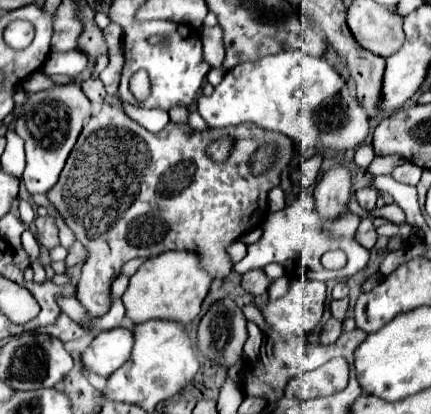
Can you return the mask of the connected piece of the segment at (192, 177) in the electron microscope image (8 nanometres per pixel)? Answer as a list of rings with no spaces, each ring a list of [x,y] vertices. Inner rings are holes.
[[[106,97],[102,109],[88,119],[80,137],[68,155],[64,171],[58,183],[46,193],[48,201],[56,207],[64,223],[72,229],[76,239],[88,249],[82,265],[82,277],[78,281],[76,297],[88,309],[92,317],[100,317],[110,309],[110,285],[120,275],[120,267],[134,257],[152,257],[162,251],[190,251],[198,255],[200,267],[214,279],[224,279],[232,271],[232,263],[226,255],[226,247],[254,227],[260,227],[268,215],[268,191],[280,183],[280,173],[290,165],[294,157],[294,145],[290,137],[282,133],[268,133],[268,129],[256,129],[254,125],[236,125],[232,131],[206,129],[194,131],[184,123],[168,123],[160,133],[150,133],[124,113],[122,101]],[[230,135],[236,139],[232,155],[224,163],[214,163],[206,155],[208,141]],[[264,145],[278,145],[276,169],[254,177],[248,169],[252,153]]]

